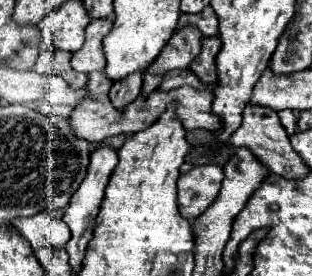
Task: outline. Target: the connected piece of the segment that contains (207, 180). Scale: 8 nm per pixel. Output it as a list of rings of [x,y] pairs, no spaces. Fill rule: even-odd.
[[[208,164],[196,166],[188,174],[178,178],[178,210],[182,218],[194,220],[200,216],[218,196],[224,180],[222,168]]]

